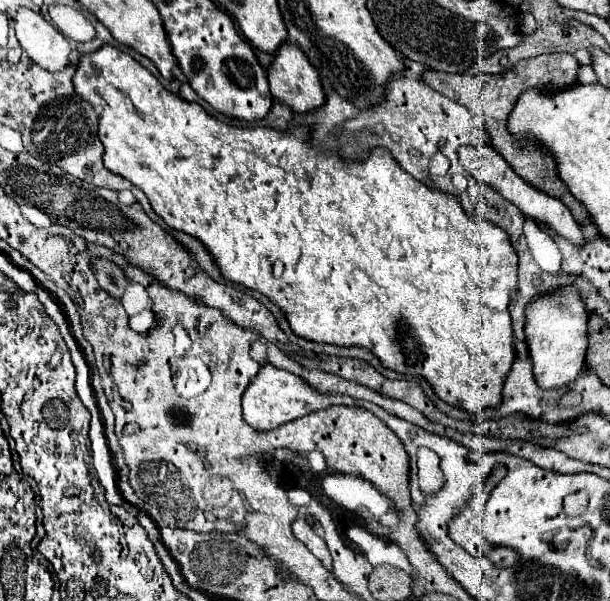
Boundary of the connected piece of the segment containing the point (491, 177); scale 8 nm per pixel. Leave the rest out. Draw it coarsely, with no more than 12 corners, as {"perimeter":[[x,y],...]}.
{"perimeter":[[462,146],[460,164],[526,218],[584,244],[570,210],[524,182],[492,146]]}

